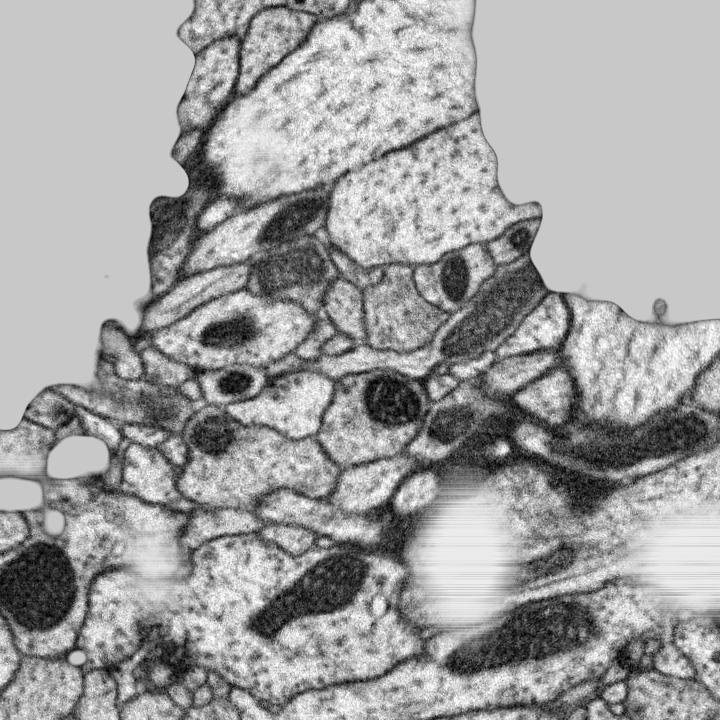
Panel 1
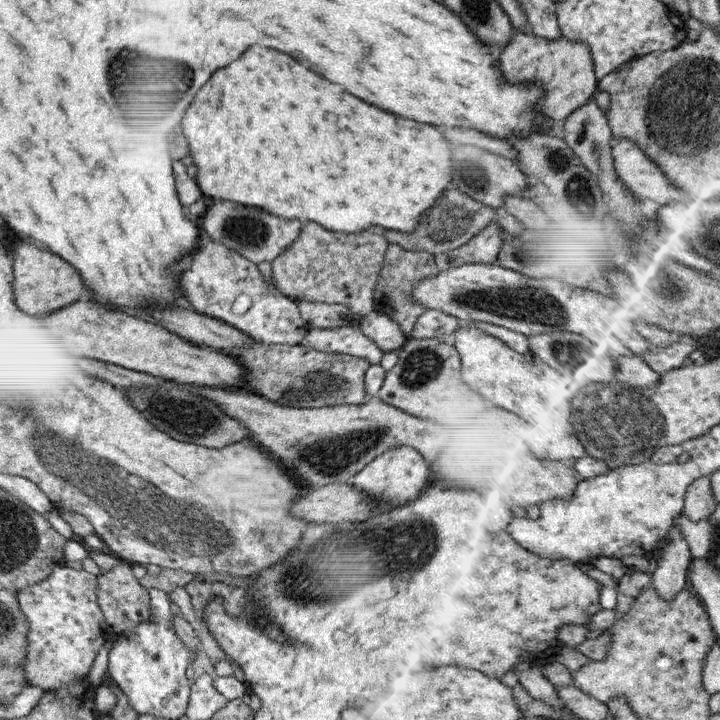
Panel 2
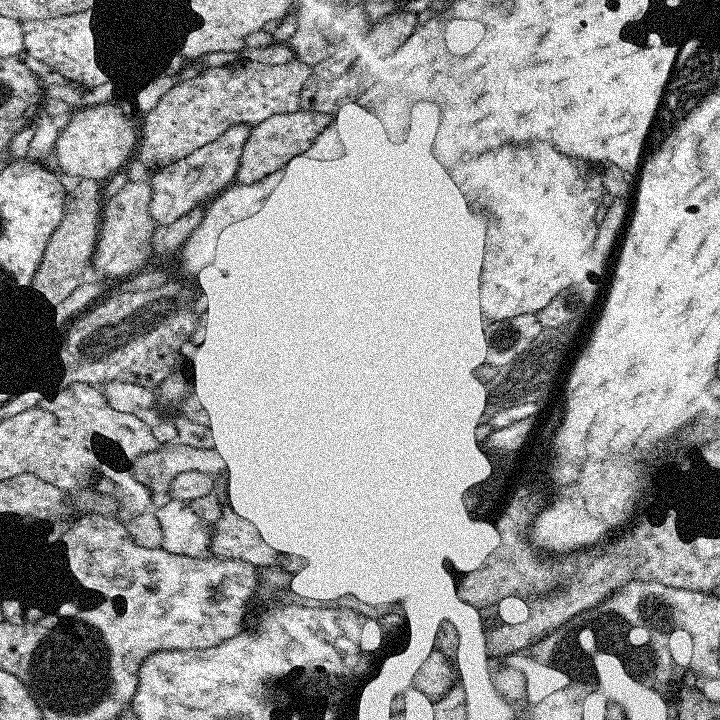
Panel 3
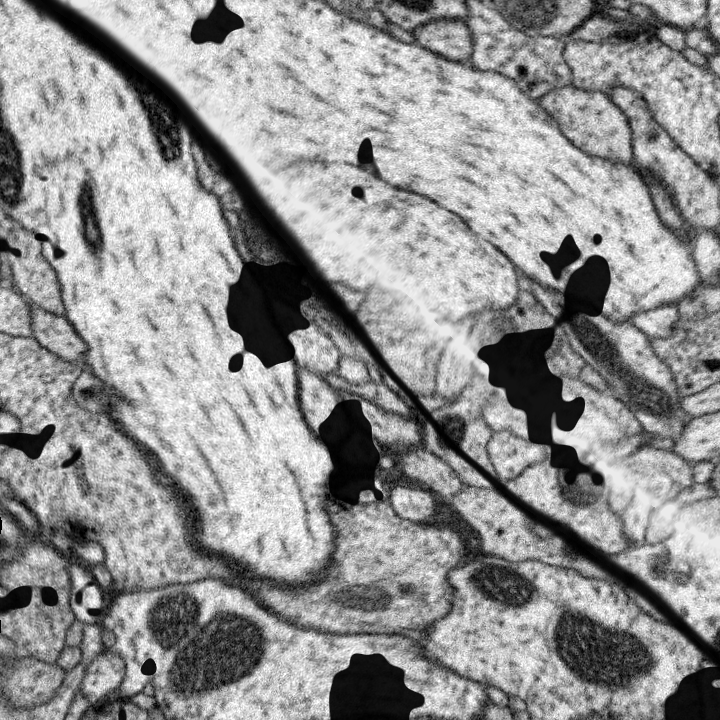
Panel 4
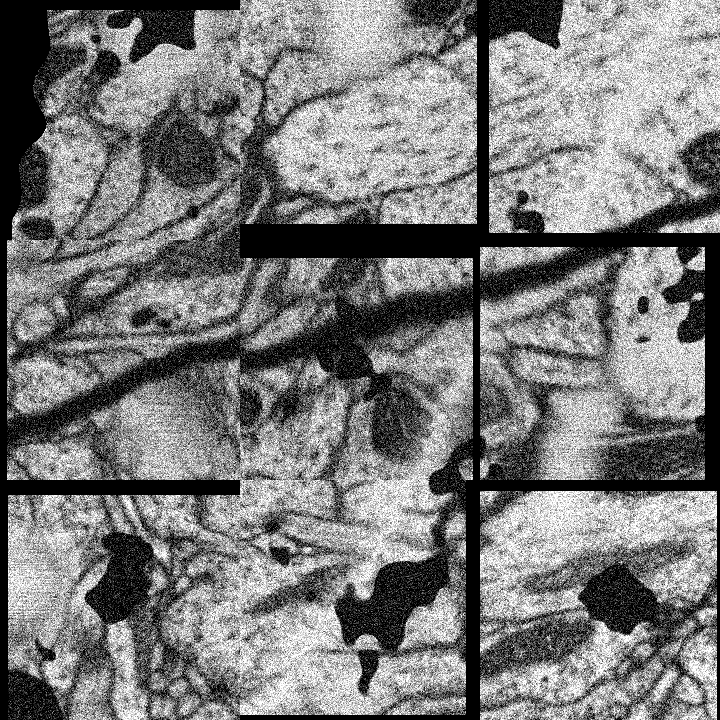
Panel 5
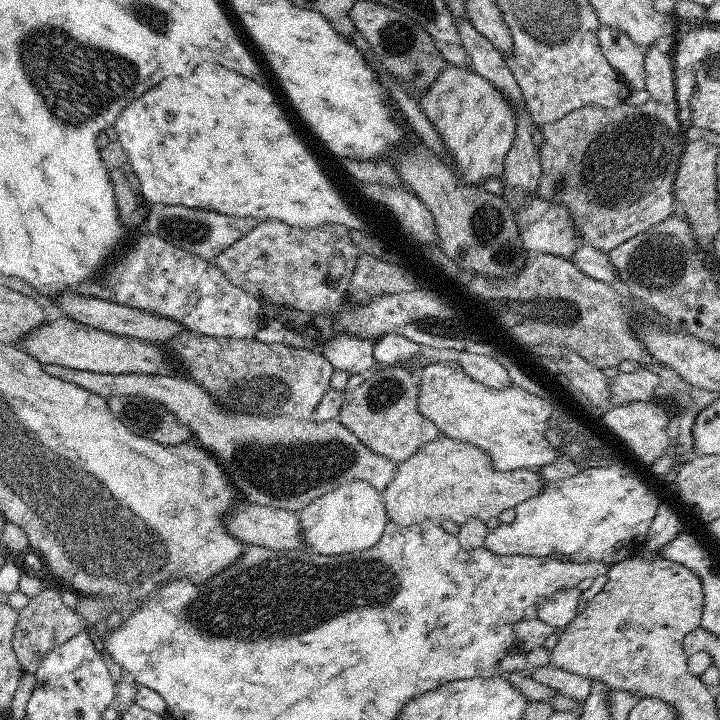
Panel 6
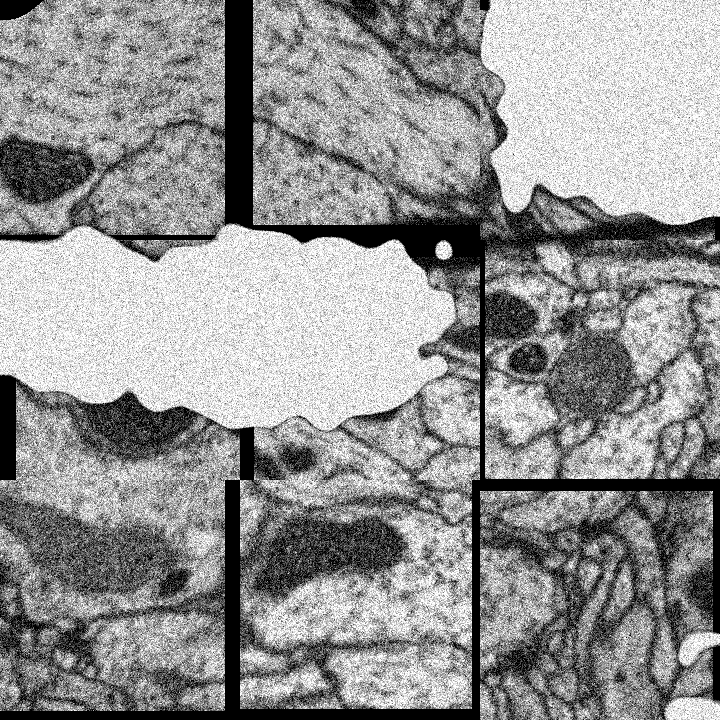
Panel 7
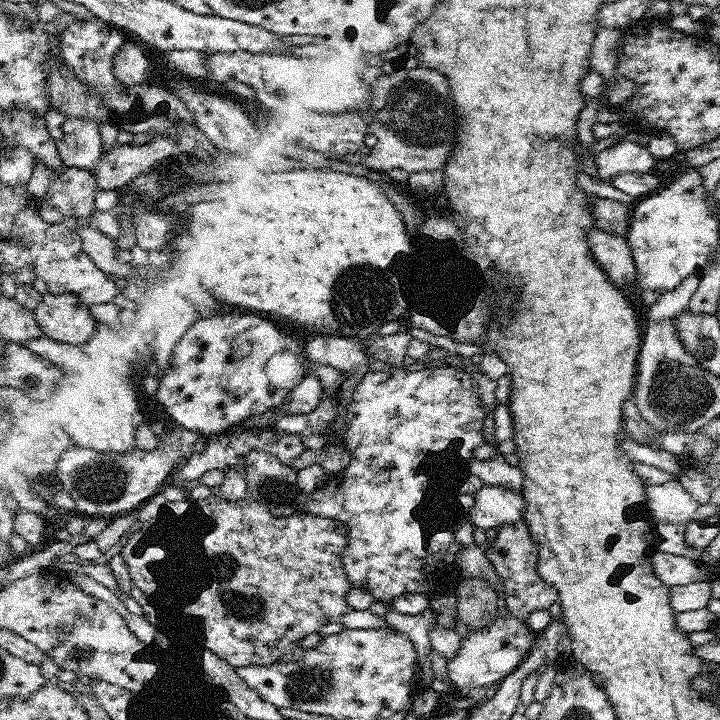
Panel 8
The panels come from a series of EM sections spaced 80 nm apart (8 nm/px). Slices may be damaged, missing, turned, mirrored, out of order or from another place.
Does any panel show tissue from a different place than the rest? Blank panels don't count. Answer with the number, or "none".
8

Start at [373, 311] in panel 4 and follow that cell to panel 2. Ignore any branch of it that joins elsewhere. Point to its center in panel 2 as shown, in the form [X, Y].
[393, 291]

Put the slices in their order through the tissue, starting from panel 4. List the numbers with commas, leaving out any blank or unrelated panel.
4, 3, 1, 5, 7, 2, 6

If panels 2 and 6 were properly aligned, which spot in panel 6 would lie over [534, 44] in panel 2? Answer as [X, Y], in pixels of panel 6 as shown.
[458, 69]

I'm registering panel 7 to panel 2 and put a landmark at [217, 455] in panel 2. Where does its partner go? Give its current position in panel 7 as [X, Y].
[178, 453]

